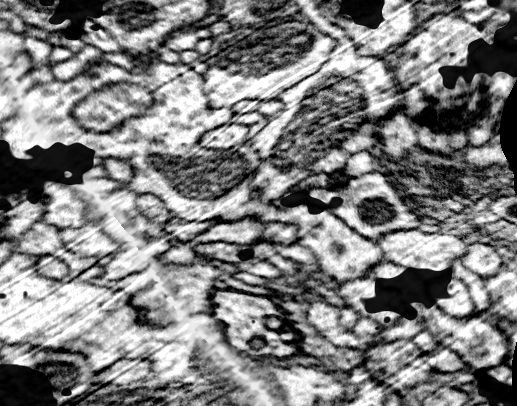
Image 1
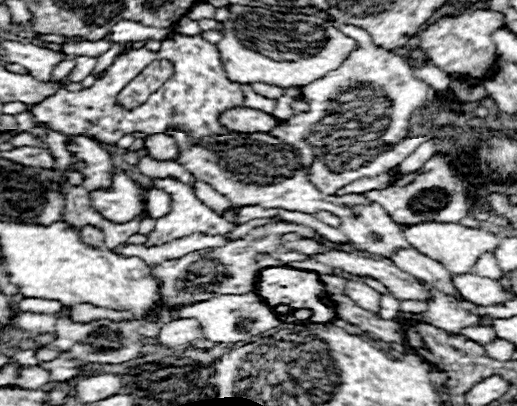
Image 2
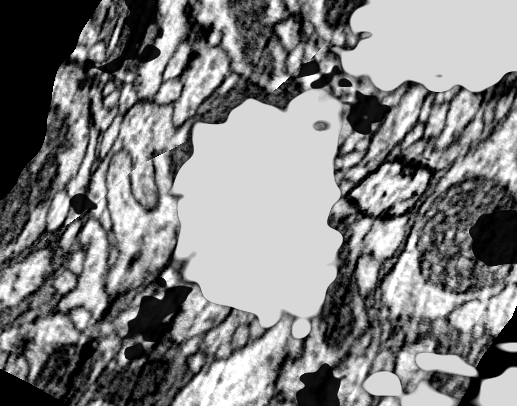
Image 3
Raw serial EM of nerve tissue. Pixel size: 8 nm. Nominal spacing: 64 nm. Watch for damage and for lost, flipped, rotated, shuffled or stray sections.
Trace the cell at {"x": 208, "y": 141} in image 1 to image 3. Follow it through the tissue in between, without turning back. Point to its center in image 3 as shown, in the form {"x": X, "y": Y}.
{"x": 208, "y": 65}

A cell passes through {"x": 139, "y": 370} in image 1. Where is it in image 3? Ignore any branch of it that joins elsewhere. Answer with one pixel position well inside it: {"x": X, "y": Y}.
{"x": 368, "y": 269}

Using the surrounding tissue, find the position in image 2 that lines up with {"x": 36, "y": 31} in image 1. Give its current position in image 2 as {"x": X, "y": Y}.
{"x": 80, "y": 48}

